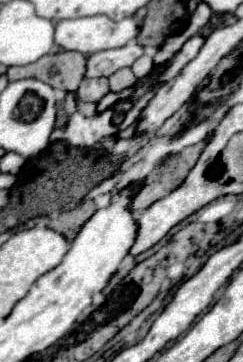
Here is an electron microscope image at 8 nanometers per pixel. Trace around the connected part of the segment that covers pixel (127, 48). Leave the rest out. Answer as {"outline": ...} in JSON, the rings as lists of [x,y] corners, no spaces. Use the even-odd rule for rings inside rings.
{"outline":[[[132,41],[120,49],[108,49],[108,51],[94,53],[88,57],[86,77],[110,77],[118,69],[130,67],[142,55],[144,55],[144,47],[136,41]]]}

